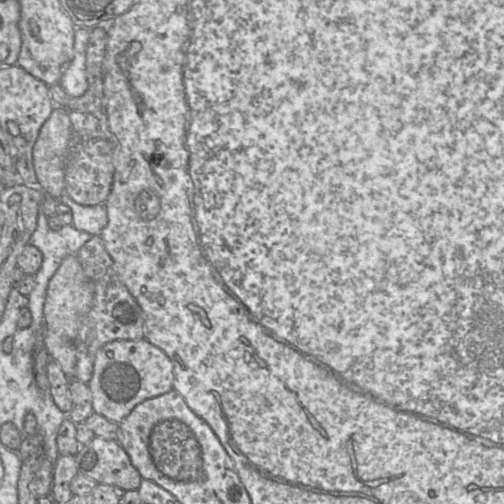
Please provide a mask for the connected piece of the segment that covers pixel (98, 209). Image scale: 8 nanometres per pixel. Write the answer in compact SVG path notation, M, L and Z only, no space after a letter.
M67 194L61 195L59 201L66 204L72 211L73 226L93 236L100 236L108 224L106 203L96 206L84 206L73 201Z

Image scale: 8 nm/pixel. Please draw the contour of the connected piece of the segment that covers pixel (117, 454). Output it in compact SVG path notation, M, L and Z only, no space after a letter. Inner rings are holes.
M94 437L89 443L81 445L75 455L78 474L95 480L98 484L117 486L124 491L138 490L142 477L133 466L125 449L115 440Z

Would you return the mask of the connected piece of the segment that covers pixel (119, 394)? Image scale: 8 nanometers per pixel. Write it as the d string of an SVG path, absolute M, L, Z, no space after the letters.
M146 339L116 340L98 350L88 386L93 396L93 411L119 424L138 404L173 389L173 382L173 364L161 349Z

